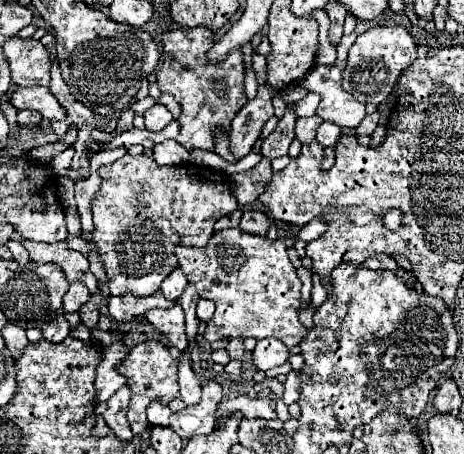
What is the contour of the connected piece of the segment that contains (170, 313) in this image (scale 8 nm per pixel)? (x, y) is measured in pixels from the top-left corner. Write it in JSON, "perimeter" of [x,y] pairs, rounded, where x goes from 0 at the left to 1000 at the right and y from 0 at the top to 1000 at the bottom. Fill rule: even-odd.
{"perimeter":[[[381,665],[369,678],[334,678],[313,692],[313,700],[364,744],[364,758],[377,762],[386,775],[403,771],[407,753],[399,744],[399,692],[390,670]]]}

